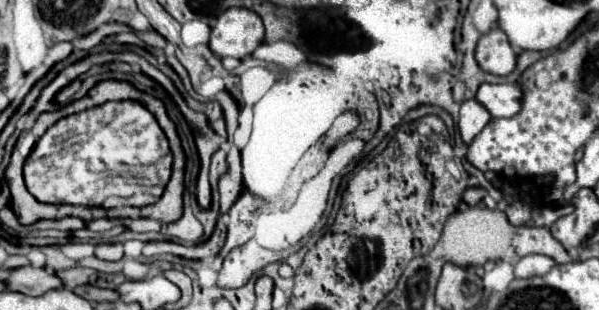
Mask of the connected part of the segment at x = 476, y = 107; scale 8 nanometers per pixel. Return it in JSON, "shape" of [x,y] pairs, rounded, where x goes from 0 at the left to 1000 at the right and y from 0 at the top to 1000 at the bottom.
{"shape":[[[783,319],[770,339],[770,371],[766,371],[766,423],[773,455],[783,468],[813,403],[813,390],[820,390],[820,365],[813,365],[813,352],[806,352],[806,339],[800,339],[800,326]]]}

